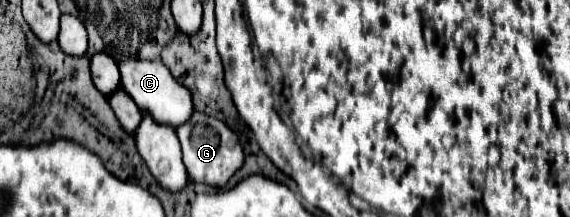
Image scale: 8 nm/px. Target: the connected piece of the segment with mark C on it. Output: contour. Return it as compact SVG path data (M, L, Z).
M126 60L120 62L120 74L122 74L122 88L132 96L132 100L138 104L142 112L150 112L158 124L170 124L176 128L178 124L184 124L194 114L194 102L192 92L180 84L170 70L160 60Z

